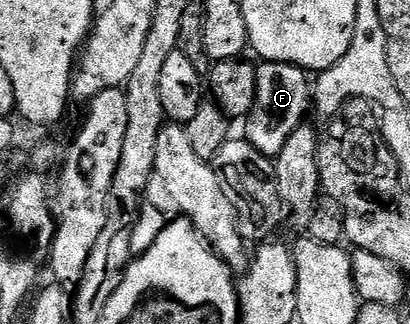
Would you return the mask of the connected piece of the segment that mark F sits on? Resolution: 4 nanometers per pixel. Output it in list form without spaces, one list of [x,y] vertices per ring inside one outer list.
[[[261,62],[256,69],[256,96],[243,124],[243,138],[254,145],[258,153],[274,157],[282,153],[282,145],[290,141],[290,133],[305,122],[307,111],[310,111],[310,79],[304,68],[292,63]]]

